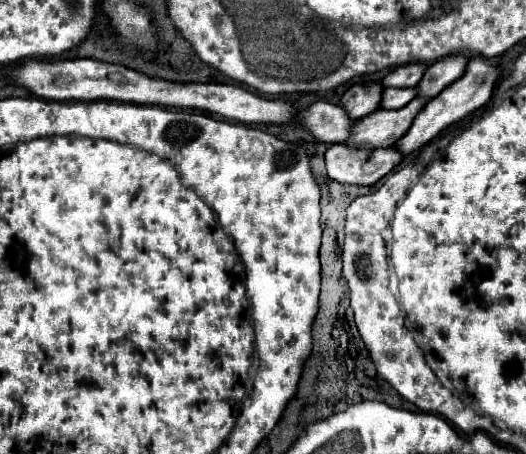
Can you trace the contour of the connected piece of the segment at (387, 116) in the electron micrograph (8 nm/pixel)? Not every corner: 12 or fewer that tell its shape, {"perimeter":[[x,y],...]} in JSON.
{"perimeter":[[428,98],[356,120],[346,144],[394,146]]}

